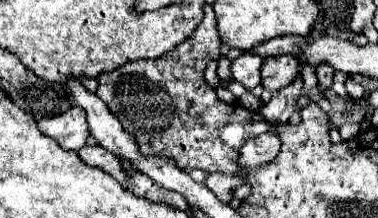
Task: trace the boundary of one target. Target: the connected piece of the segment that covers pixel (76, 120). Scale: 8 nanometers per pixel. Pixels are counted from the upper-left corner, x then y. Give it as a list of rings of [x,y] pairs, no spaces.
[[[71,107],[69,111],[59,113],[55,117],[39,119],[37,127],[43,135],[55,139],[61,147],[71,151],[79,151],[89,137],[87,119],[81,107]]]

